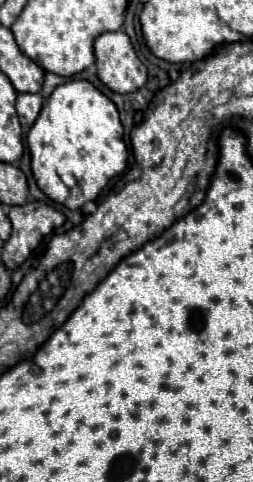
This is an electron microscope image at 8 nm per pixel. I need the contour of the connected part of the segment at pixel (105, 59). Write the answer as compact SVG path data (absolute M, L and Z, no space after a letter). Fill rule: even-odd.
M123 31L103 33L95 39L97 77L115 93L135 93L147 81L147 67L137 59Z

